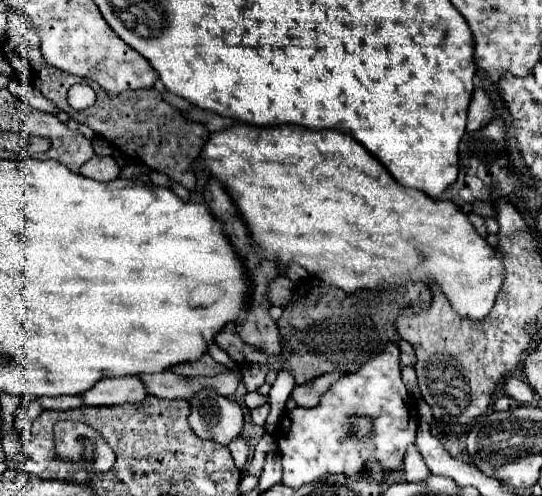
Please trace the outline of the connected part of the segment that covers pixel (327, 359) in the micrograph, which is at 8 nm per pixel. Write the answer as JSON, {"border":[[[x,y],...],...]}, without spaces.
{"border":[[[406,283],[402,287],[396,287],[396,289],[380,289],[380,291],[356,291],[356,293],[344,293],[336,287],[330,287],[330,291],[326,295],[320,295],[318,293],[318,287],[316,293],[308,291],[308,299],[304,299],[302,303],[298,301],[292,301],[288,307],[284,307],[284,315],[278,319],[278,329],[280,329],[280,335],[282,335],[282,341],[288,341],[292,347],[294,347],[294,355],[284,361],[284,367],[286,371],[292,371],[292,375],[296,377],[296,383],[302,385],[302,383],[308,383],[324,373],[330,373],[330,371],[342,371],[342,373],[356,373],[368,359],[372,359],[374,355],[382,353],[384,347],[388,343],[394,343],[398,345],[400,349],[400,363],[402,363],[402,369],[404,367],[414,367],[416,363],[416,355],[414,355],[414,349],[410,343],[402,341],[398,331],[396,331],[396,319],[400,315],[400,311],[410,303],[406,301],[406,287],[410,287],[412,283]]]}

